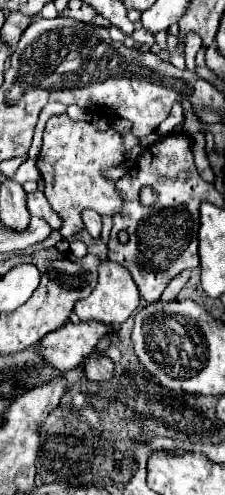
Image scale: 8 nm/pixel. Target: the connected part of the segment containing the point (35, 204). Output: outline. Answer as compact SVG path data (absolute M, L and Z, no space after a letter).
M42 191L28 193L28 211L30 211L30 215L38 215L38 217L46 219L52 229L60 229L62 227L60 215L50 207L50 203L46 201L46 195Z

